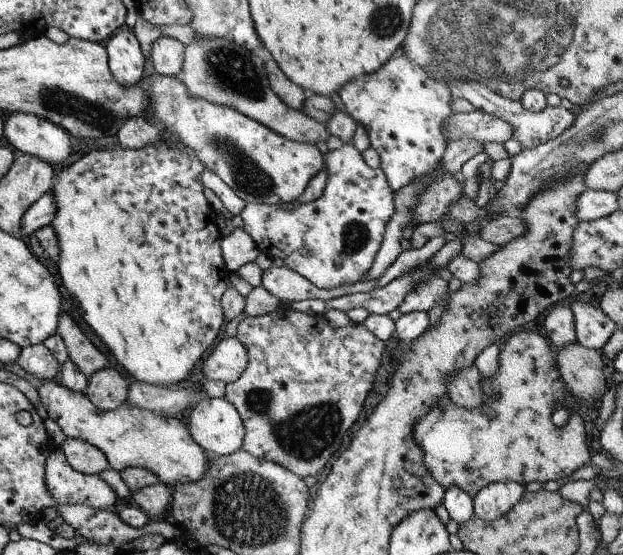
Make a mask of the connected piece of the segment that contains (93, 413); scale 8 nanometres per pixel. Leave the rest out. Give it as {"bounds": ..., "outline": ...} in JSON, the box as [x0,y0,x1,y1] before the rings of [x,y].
{"bounds":[37,379,208,489],"outline":[[[57,379],[43,383],[37,393],[47,418],[57,423],[63,435],[86,441],[102,451],[108,467],[115,471],[141,466],[151,470],[159,482],[171,489],[177,482],[199,479],[207,469],[208,454],[193,441],[179,417],[165,416],[126,402],[118,408],[101,411],[83,392],[69,391],[61,387]]]}

